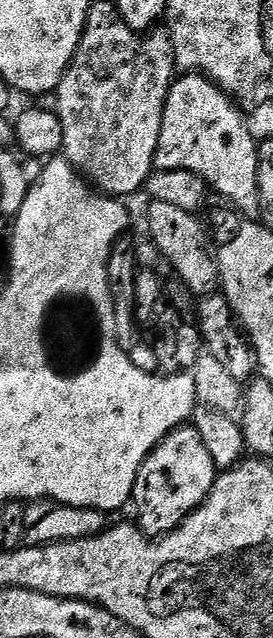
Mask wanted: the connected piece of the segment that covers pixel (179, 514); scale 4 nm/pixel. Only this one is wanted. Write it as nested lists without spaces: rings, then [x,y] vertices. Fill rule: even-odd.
[[[193,424],[179,426],[154,447],[138,469],[129,500],[134,506],[133,521],[147,536],[170,533],[206,499],[215,477],[216,467],[204,440],[200,440],[200,432]]]

